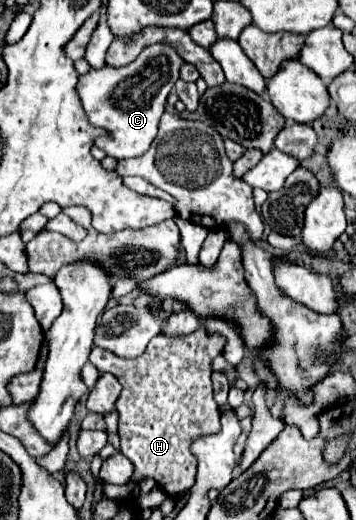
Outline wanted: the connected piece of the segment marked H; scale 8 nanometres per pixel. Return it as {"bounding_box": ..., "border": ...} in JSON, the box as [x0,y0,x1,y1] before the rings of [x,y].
{"bounding_box":[90,329,224,497],"border":[[[198,329],[196,333],[186,335],[182,339],[166,339],[164,335],[158,335],[148,343],[146,351],[138,359],[116,357],[112,351],[100,347],[92,349],[90,363],[96,365],[98,371],[108,371],[116,375],[122,385],[122,393],[116,401],[116,411],[120,415],[118,419],[120,451],[134,463],[134,473],[130,477],[130,483],[140,483],[142,479],[154,479],[168,493],[168,497],[184,495],[194,485],[198,461],[190,451],[190,445],[198,437],[214,435],[220,431],[220,411],[212,397],[210,363],[218,353],[222,353],[222,347],[224,347],[222,337],[206,335],[206,331]]]}

